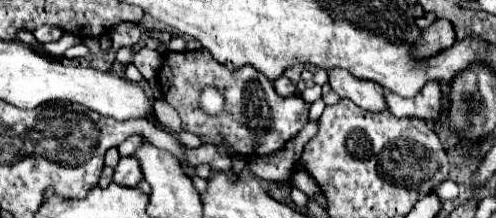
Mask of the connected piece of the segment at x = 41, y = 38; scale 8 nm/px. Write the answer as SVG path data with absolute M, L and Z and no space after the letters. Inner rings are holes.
M39 26L33 30L33 36L37 38L39 44L47 44L59 40L63 36L63 30L59 30L57 26Z

